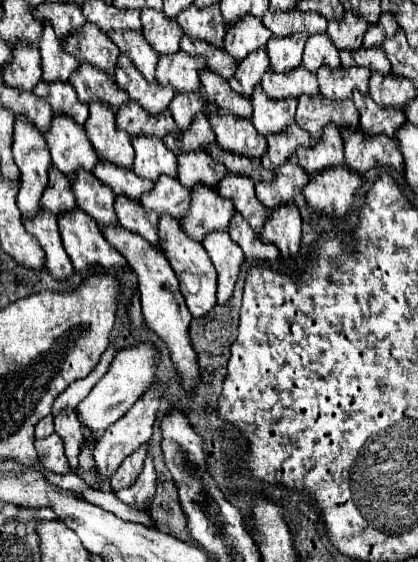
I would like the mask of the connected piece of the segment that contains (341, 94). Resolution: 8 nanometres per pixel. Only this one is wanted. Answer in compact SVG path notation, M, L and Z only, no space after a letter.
M321 66L321 70L317 72L319 92L323 98L327 98L331 102L349 100L355 90L359 90L361 94L367 96L369 94L369 78L371 78L371 74L367 68L329 70L329 68Z

